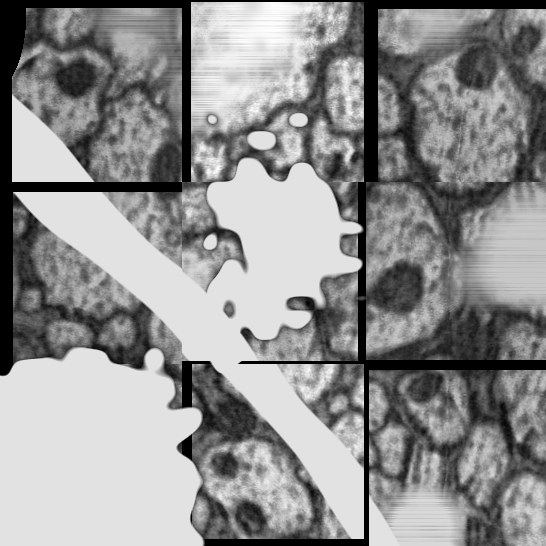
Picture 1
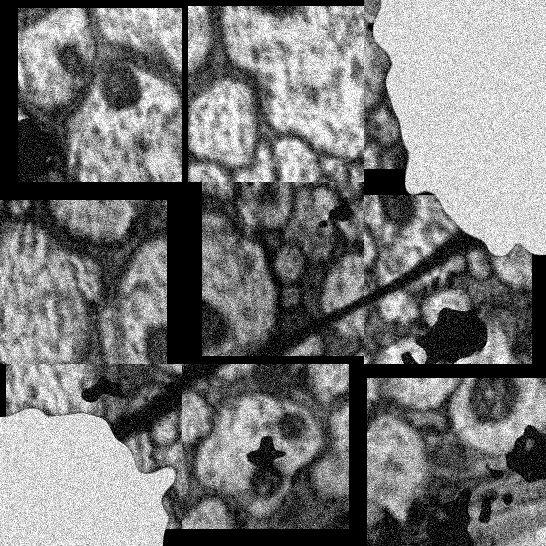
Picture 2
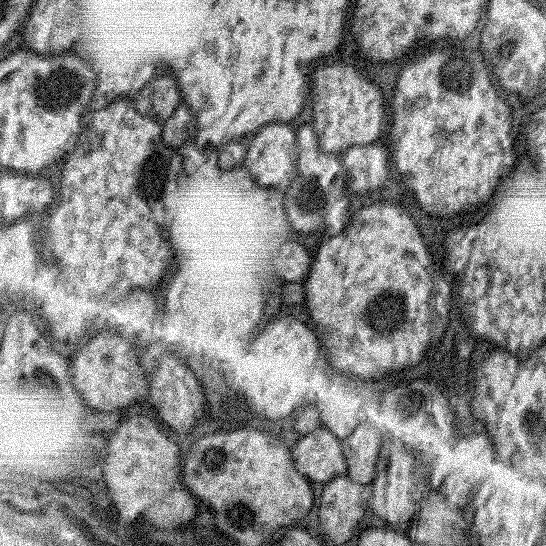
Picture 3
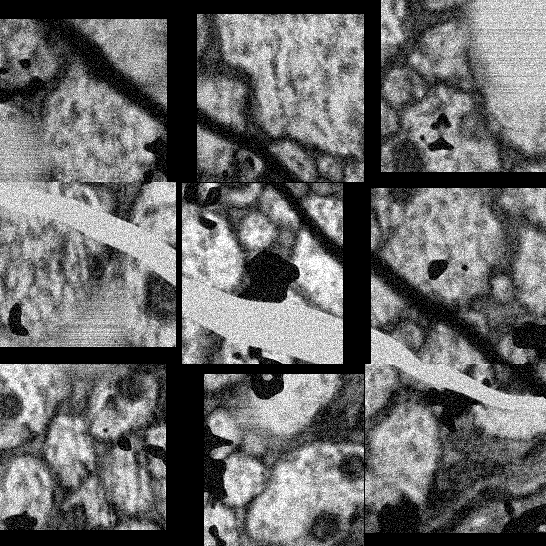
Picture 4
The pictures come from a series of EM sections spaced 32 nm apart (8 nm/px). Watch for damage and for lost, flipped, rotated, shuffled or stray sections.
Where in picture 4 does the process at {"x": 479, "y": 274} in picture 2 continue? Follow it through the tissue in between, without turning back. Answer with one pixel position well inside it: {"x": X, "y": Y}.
{"x": 503, "y": 291}

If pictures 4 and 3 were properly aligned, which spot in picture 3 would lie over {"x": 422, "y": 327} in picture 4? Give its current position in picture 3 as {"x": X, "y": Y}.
{"x": 143, "y": 349}

